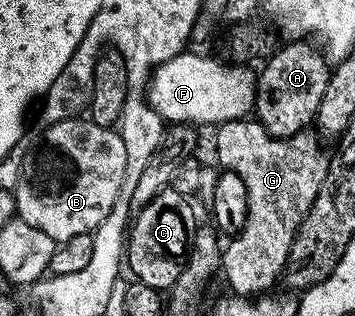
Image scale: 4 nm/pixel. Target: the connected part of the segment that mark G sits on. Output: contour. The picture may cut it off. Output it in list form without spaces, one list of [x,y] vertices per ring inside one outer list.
[[[239,119],[224,121],[217,126],[214,137],[214,153],[222,164],[223,170],[240,175],[244,179],[244,187],[248,191],[248,215],[242,230],[225,242],[222,250],[221,272],[226,272],[226,281],[233,292],[240,297],[257,298],[265,294],[286,272],[286,262],[290,259],[290,248],[294,242],[296,231],[308,215],[316,195],[320,191],[320,183],[324,183],[324,175],[331,165],[331,158],[326,158],[322,145],[318,142],[319,134],[314,131],[303,131],[294,137],[273,137],[257,119]]]

